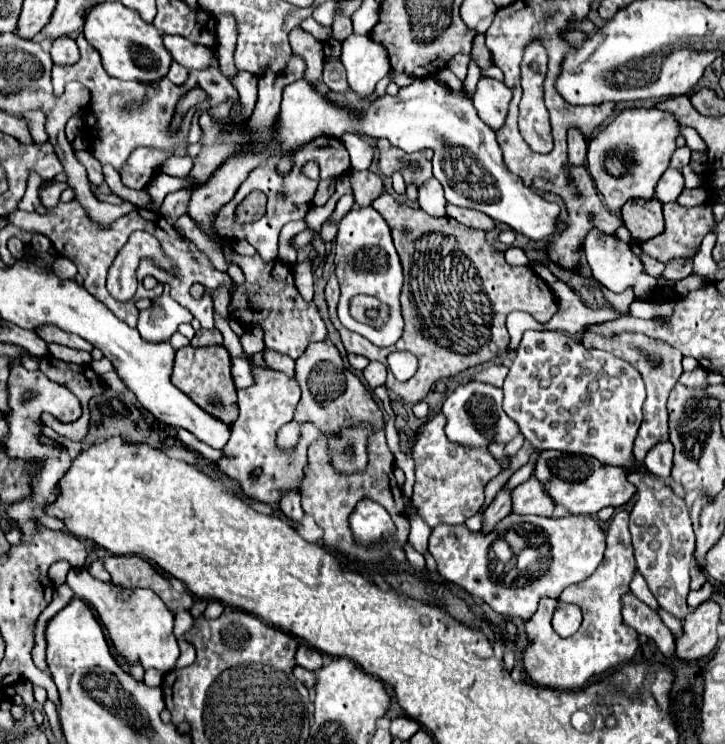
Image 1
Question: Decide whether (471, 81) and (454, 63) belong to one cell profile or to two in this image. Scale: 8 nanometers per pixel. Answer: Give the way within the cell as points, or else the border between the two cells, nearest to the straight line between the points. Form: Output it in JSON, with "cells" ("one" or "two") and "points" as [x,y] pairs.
{"cells":"two","points":[[464,81],[468,74],[468,65],[471,58]]}

